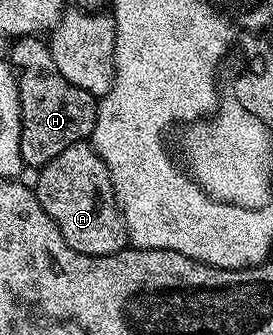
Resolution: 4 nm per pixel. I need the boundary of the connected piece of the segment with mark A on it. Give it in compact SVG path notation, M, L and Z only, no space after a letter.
M89 140L64 147L56 159L41 166L37 173L36 192L40 207L44 207L46 214L56 223L68 247L93 257L110 257L127 248L126 228L114 201L108 167Z

